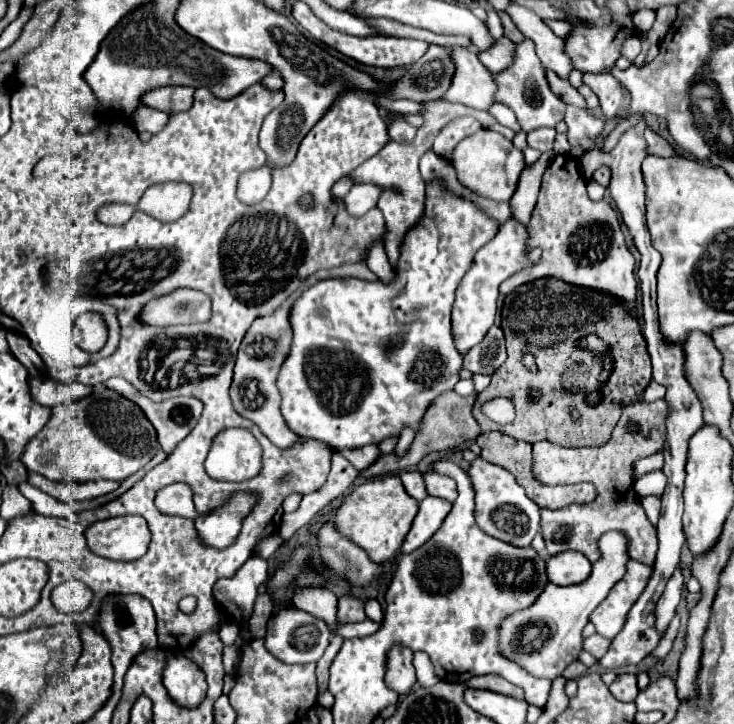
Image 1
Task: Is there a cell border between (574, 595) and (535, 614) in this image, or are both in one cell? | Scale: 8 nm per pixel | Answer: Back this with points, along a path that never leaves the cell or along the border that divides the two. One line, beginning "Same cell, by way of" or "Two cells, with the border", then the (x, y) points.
Same cell, by way of (557, 608)

